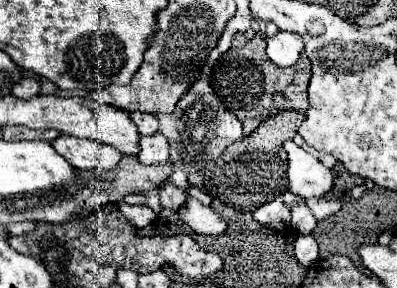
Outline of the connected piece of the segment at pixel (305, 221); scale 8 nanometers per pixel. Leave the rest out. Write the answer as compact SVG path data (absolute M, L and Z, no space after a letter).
M296 203L296 205L292 207L290 226L295 233L298 233L298 235L311 234L316 225L316 218L306 207L300 207L300 203Z

